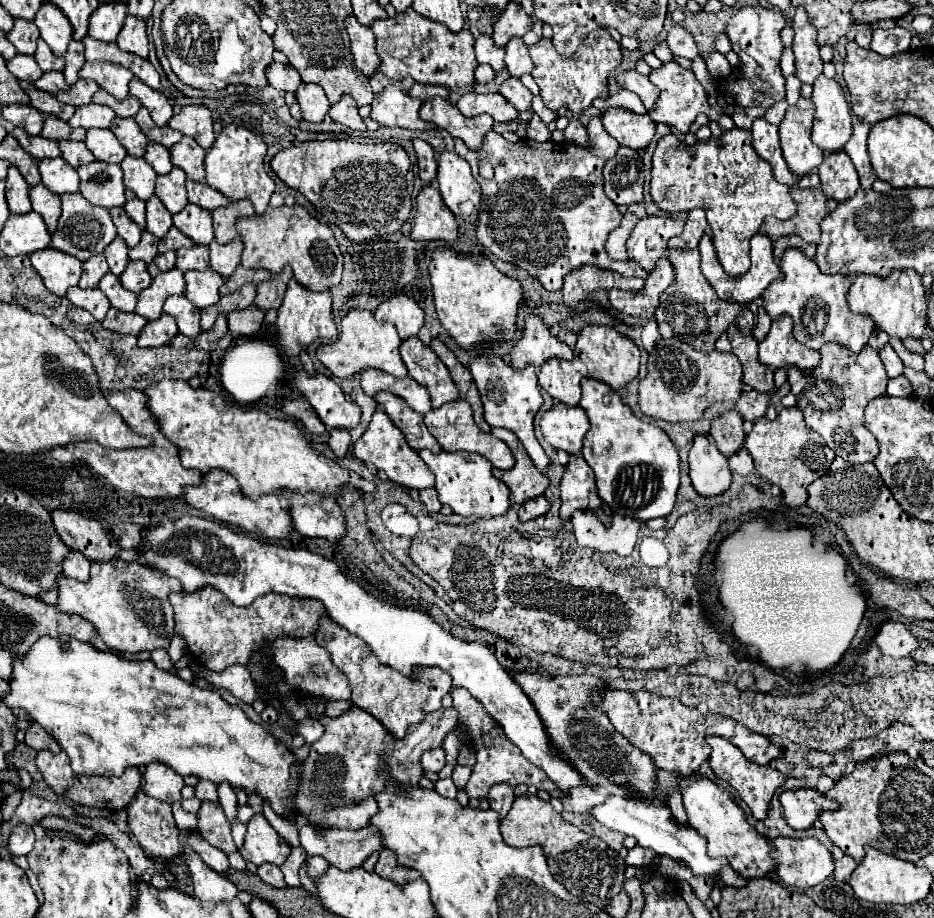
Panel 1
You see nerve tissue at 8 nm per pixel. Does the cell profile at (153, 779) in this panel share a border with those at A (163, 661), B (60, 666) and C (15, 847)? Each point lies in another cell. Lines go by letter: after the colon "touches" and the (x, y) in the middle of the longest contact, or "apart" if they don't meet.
A: apart
B: touches (168, 765)
C: apart

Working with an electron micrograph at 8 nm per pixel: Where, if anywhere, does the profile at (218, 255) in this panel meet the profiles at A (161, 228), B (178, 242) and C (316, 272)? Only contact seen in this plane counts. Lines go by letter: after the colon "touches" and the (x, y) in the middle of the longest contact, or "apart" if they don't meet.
A: apart
B: apart
C: touches (243, 248)

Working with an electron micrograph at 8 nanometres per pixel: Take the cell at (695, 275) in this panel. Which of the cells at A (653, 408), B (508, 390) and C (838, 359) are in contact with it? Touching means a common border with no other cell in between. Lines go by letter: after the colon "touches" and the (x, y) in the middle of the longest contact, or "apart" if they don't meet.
A: touches (689, 344)
B: apart
C: apart

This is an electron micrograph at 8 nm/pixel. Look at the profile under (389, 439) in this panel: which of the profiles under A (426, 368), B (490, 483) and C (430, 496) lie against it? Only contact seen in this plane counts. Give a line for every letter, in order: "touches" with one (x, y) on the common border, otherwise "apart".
A: apart
B: touches (427, 466)
C: touches (426, 487)

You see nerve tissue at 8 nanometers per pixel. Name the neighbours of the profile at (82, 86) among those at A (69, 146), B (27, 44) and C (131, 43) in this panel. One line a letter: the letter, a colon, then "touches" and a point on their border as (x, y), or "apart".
A: apart
B: apart
C: apart

